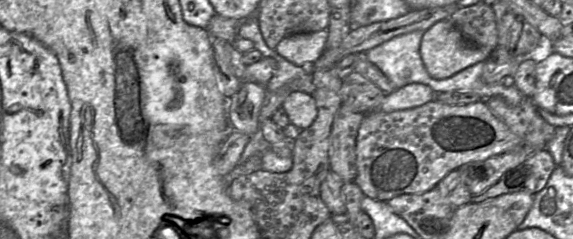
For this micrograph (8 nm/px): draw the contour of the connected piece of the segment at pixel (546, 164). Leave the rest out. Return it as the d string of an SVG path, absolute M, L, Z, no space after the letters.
M546 149L541 150L507 171L496 184L473 196L470 203L481 203L500 195L517 192L535 195L546 186L555 167L551 154Z

